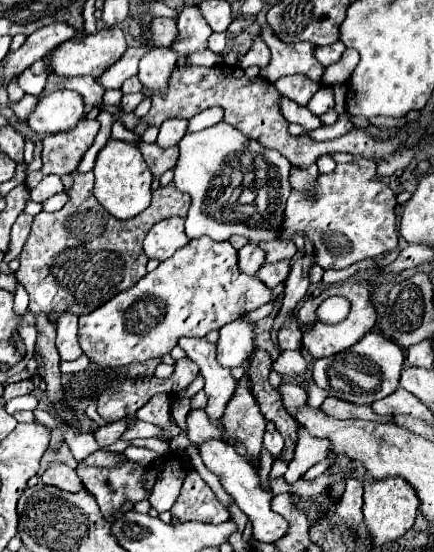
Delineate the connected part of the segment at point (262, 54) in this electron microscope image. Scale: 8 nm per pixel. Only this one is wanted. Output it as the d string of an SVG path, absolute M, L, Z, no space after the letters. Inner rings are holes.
M256 35L252 49L250 49L246 55L242 55L240 67L246 69L246 67L250 67L250 65L258 65L260 69L264 69L268 63L270 63L270 49L268 49L268 47L260 41L260 37Z

